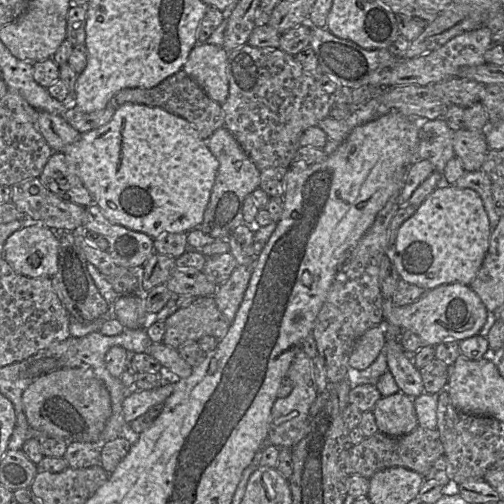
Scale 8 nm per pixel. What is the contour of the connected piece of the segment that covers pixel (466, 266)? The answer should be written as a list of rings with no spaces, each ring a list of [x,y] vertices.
[[[450,185],[436,188],[399,228],[394,266],[401,279],[426,290],[451,283],[470,285],[489,248],[491,229],[479,194]]]

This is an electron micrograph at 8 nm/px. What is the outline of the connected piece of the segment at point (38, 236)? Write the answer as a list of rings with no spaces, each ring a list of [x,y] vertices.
[[[42,224],[24,226],[8,237],[3,257],[22,275],[51,278],[58,270],[59,237]]]

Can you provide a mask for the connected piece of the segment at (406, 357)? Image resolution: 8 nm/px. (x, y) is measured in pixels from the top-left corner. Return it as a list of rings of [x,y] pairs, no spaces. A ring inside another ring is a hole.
[[[387,340],[384,351],[386,352],[388,370],[394,376],[400,391],[412,399],[424,393],[419,369],[414,365],[412,356],[404,350],[400,340]]]

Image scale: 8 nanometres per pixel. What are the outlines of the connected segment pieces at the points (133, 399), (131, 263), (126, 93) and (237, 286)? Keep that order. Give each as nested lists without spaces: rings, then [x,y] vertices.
[[[176,382],[166,384],[152,390],[131,390],[122,404],[125,421],[130,424],[138,417],[147,414],[154,406],[164,404],[173,393]]]
[[[95,203],[85,208],[84,226],[82,229],[93,231],[105,237],[109,244],[108,253],[116,264],[126,268],[141,268],[154,252],[154,239],[152,237],[146,233],[134,231],[110,222]]]
[[[182,69],[150,89],[122,89],[108,102],[115,109],[126,103],[159,107],[171,114],[182,117],[194,126],[200,138],[203,140],[207,140],[214,131],[224,127],[224,113],[221,105],[210,99],[200,86],[182,71]]]
[[[237,265],[230,278],[219,285],[216,293],[213,295],[219,309],[230,323],[233,322],[243,301],[251,274],[252,268]]]

